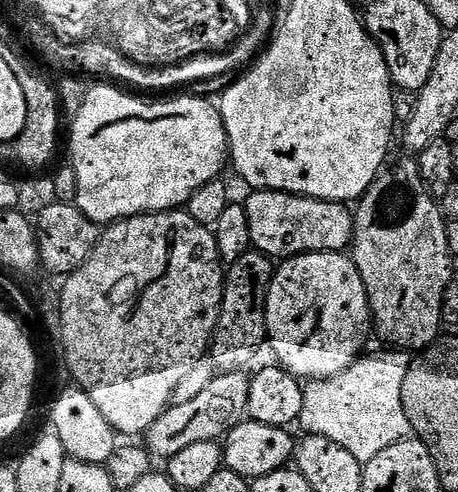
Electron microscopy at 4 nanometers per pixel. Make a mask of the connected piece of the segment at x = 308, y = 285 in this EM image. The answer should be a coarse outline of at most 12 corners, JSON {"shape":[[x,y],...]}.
{"shape":[[303,253],[300,379],[335,379],[373,333],[343,253]]}

